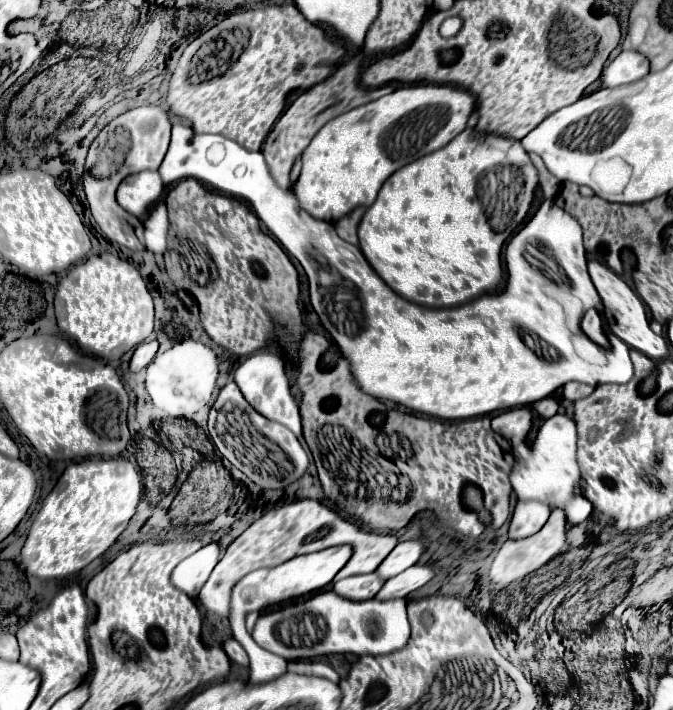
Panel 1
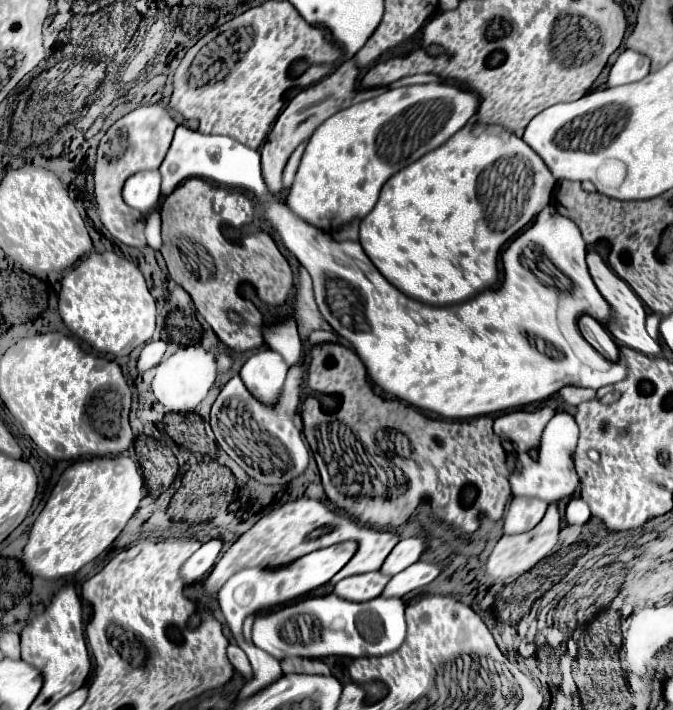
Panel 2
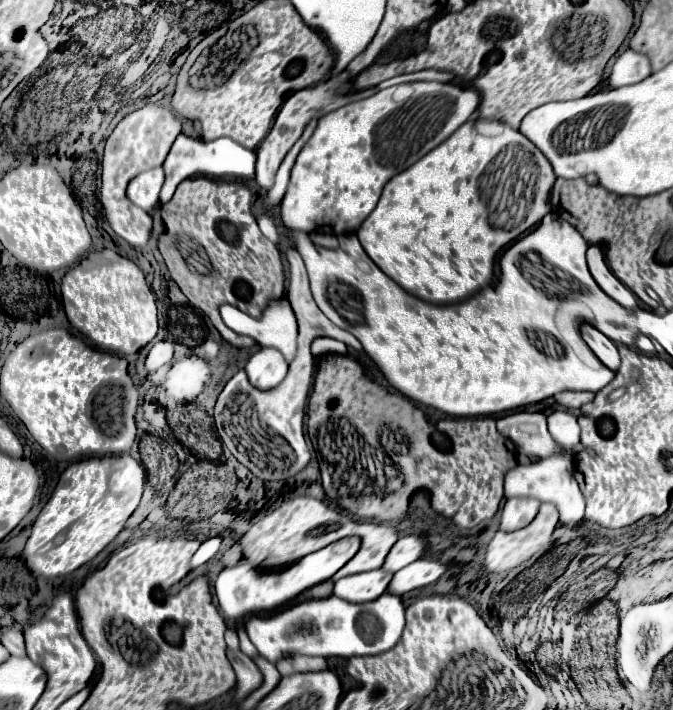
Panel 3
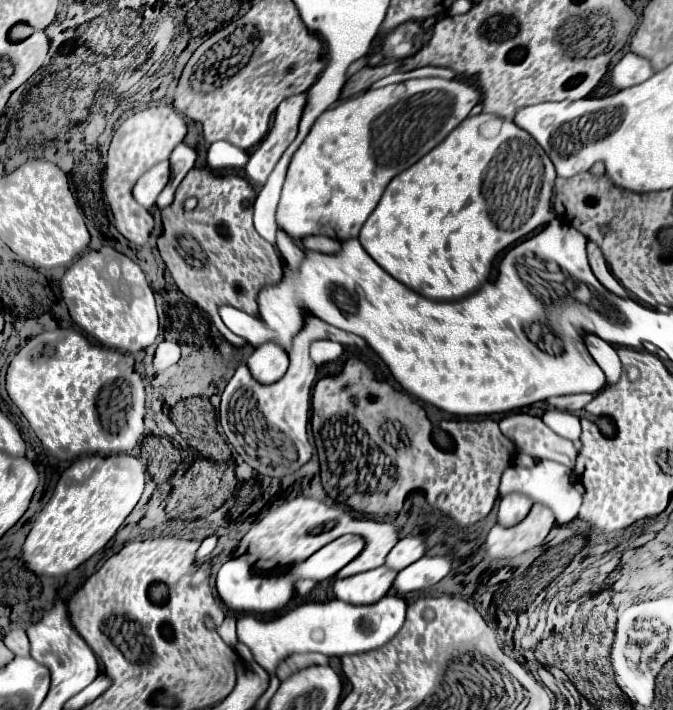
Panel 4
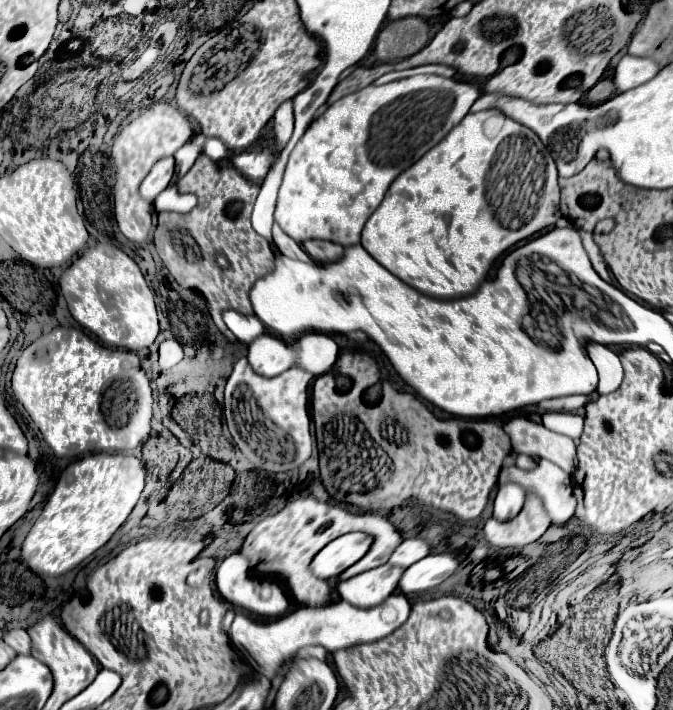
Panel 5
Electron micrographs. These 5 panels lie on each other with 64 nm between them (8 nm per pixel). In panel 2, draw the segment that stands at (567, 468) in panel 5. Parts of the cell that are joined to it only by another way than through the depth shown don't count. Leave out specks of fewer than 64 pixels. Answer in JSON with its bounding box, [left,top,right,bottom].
[494,406,554,452]

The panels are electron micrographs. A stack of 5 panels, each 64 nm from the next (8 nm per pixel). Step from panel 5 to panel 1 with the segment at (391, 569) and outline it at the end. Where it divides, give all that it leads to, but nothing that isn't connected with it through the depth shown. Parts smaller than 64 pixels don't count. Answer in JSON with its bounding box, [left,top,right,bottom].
[334,572,384,600]

